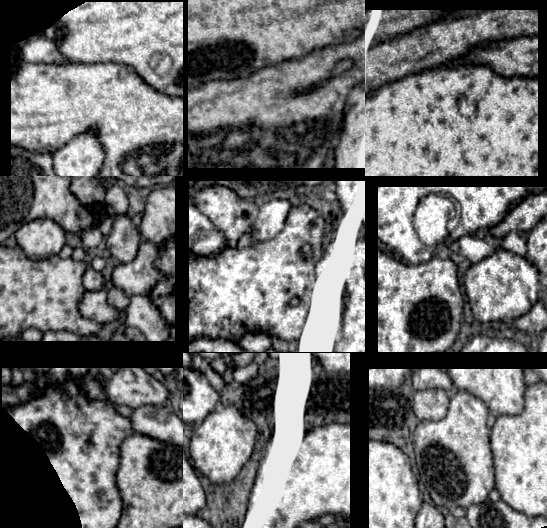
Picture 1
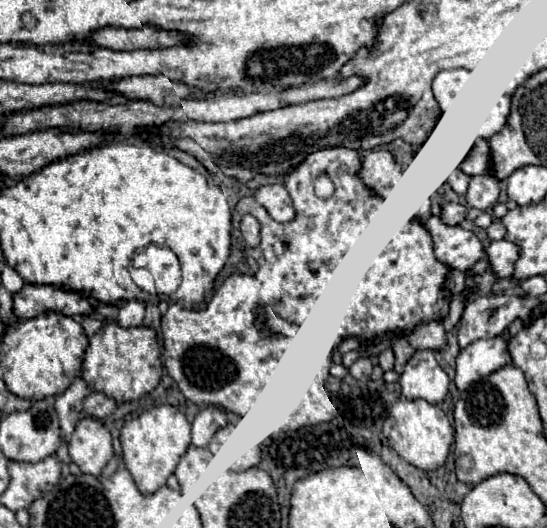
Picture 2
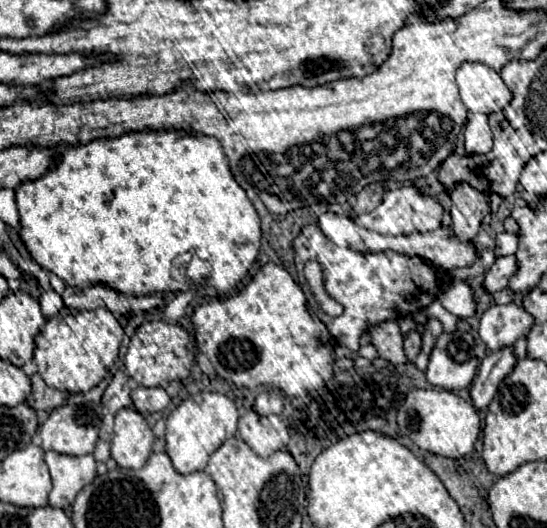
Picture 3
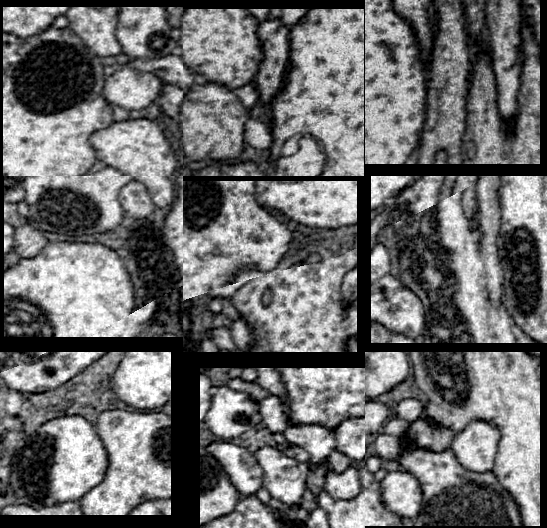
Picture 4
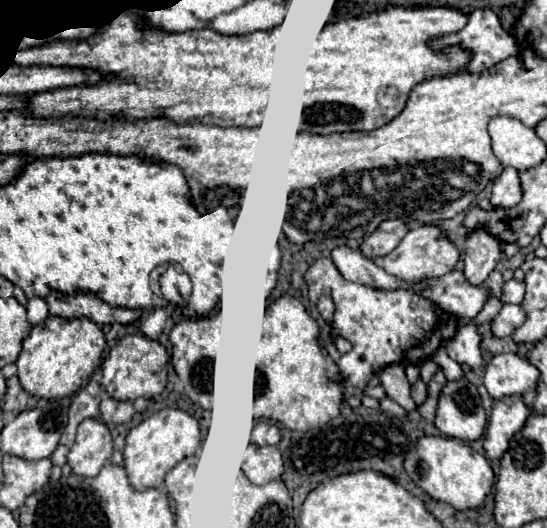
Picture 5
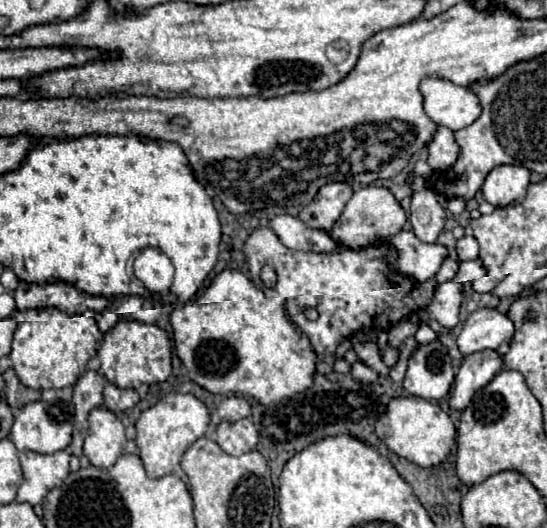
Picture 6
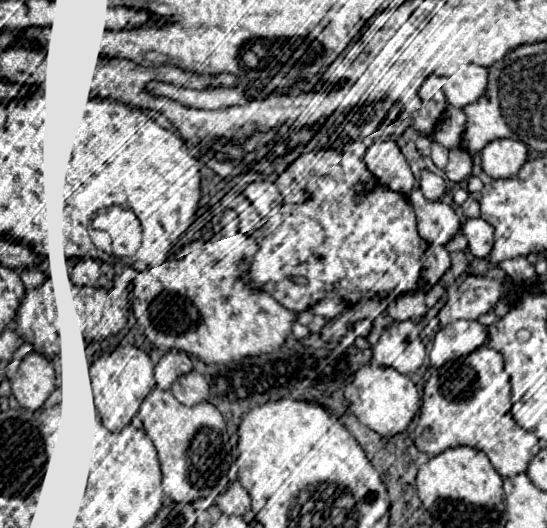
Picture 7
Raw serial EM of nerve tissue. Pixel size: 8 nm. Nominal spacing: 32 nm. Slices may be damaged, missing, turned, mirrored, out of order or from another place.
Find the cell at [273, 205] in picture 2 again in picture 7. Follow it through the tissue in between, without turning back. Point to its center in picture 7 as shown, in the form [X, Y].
[265, 196]

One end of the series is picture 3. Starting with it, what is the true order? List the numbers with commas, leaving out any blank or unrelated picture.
3, 5, 6, 1, 4, 7, 2

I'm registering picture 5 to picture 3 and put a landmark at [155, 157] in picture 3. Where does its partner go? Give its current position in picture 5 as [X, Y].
[114, 179]

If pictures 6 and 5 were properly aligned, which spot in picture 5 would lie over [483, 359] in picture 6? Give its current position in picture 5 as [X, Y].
[515, 404]

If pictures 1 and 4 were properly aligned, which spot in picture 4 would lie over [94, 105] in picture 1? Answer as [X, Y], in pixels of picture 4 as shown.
[524, 406]

